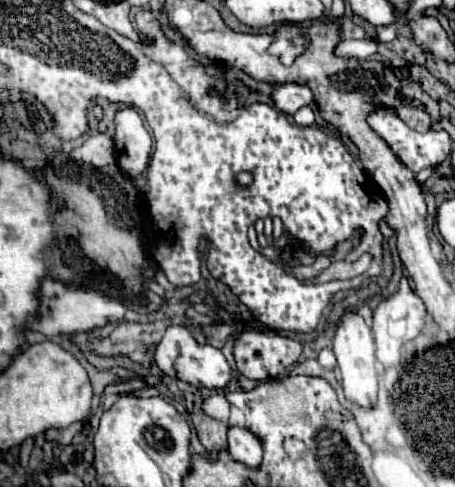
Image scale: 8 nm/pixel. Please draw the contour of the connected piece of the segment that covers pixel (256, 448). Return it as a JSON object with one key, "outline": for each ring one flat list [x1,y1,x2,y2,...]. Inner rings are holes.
{"outline":[[230,427,228,453,234,461,238,461,250,469,260,467,260,463,262,463,262,445,256,435,248,433,246,427]]}

